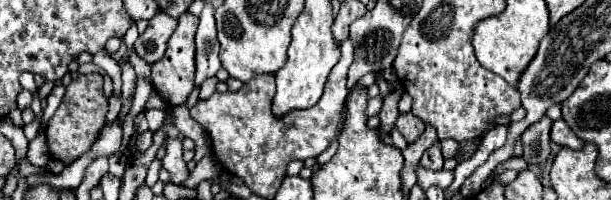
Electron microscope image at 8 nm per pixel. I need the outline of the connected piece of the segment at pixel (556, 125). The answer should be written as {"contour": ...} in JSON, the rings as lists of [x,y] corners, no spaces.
{"contour":[[[563,119],[559,121],[553,121],[553,127],[551,127],[551,141],[561,145],[561,147],[569,147],[569,149],[581,149],[585,143],[575,135],[571,133],[571,129],[567,127],[567,123]]]}

